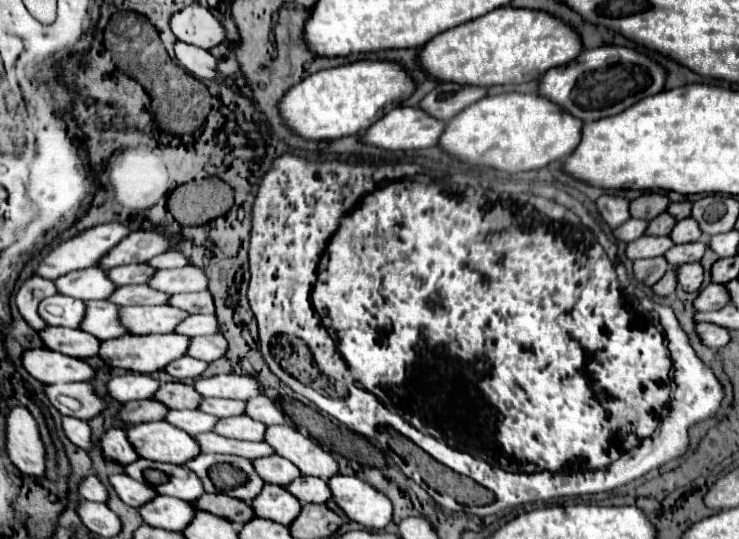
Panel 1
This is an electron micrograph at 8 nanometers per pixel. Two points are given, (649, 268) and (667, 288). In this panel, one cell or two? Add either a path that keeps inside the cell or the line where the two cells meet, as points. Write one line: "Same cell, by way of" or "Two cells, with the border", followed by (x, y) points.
Two cells, with the border (652, 288), (670, 269), (670, 266)

